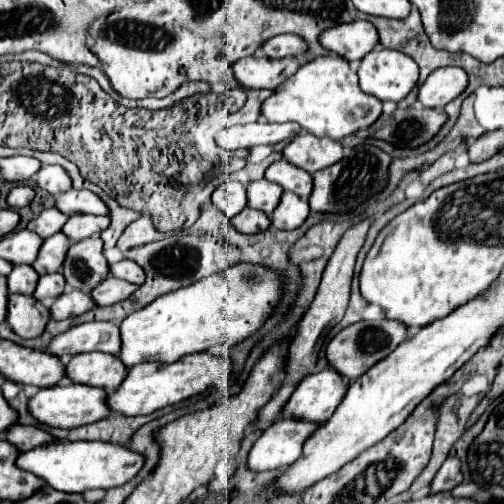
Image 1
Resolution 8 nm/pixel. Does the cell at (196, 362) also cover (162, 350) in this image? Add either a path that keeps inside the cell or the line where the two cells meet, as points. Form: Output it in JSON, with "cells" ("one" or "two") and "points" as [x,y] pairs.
{"cells":"two","points":[[127,369],[139,363],[156,363],[160,366],[170,365],[185,355],[206,352]]}

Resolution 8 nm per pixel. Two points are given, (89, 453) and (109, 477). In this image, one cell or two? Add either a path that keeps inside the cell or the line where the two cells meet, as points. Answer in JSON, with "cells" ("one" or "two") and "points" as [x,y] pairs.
{"cells":"one","points":[[97,467]]}

